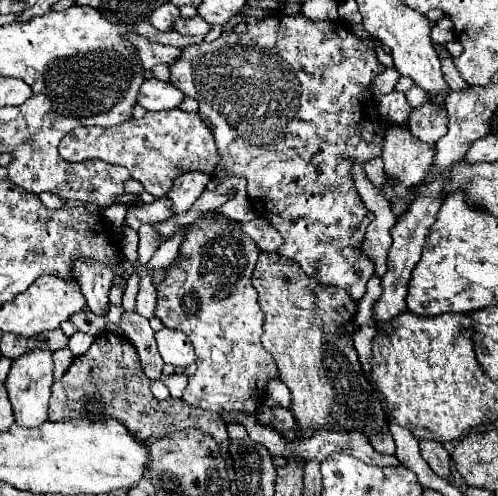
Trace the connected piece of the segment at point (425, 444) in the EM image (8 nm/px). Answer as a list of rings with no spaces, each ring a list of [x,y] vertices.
[[[422,439],[420,441],[420,453],[438,477],[442,477],[442,479],[450,477],[450,455],[440,443],[430,441],[430,439]]]

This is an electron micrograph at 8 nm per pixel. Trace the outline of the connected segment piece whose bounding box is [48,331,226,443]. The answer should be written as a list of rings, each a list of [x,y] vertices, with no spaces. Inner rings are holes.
[[[104,331],[96,335],[90,349],[76,357],[70,365],[70,369],[58,379],[52,387],[50,407],[48,407],[48,419],[90,419],[90,421],[108,421],[116,419],[138,441],[158,439],[164,433],[182,431],[182,429],[200,429],[212,437],[216,437],[218,443],[226,441],[226,423],[220,413],[210,413],[204,409],[196,409],[182,399],[166,399],[156,401],[150,391],[150,379],[144,375],[136,347],[132,341],[124,335]]]

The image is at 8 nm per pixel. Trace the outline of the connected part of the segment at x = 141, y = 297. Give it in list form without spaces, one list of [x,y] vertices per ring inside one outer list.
[[[140,267],[138,275],[140,275],[140,291],[136,297],[135,311],[146,319],[152,319],[156,307],[156,287],[152,283],[152,277],[146,273],[146,267]]]

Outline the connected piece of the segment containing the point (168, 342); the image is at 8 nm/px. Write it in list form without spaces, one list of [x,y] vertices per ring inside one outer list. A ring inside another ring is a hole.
[[[162,329],[156,333],[156,343],[166,365],[184,369],[194,363],[194,347],[182,331]]]

